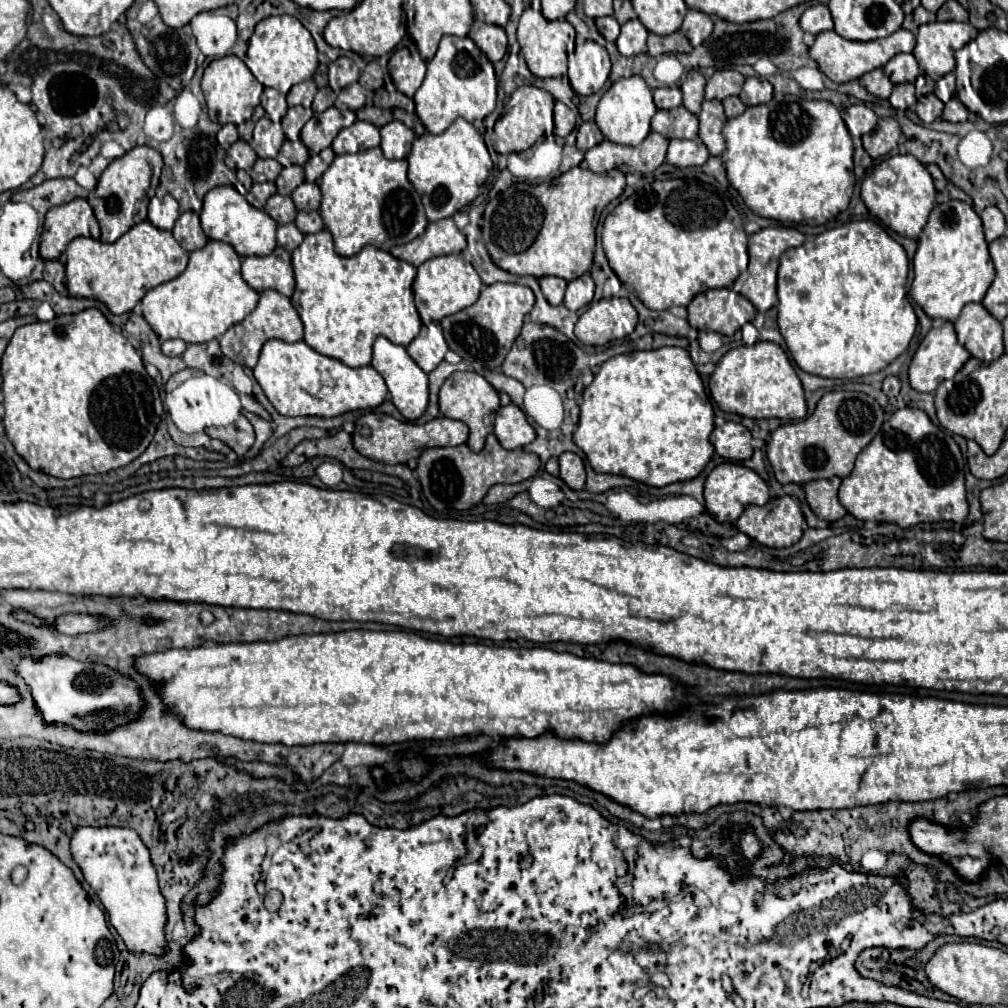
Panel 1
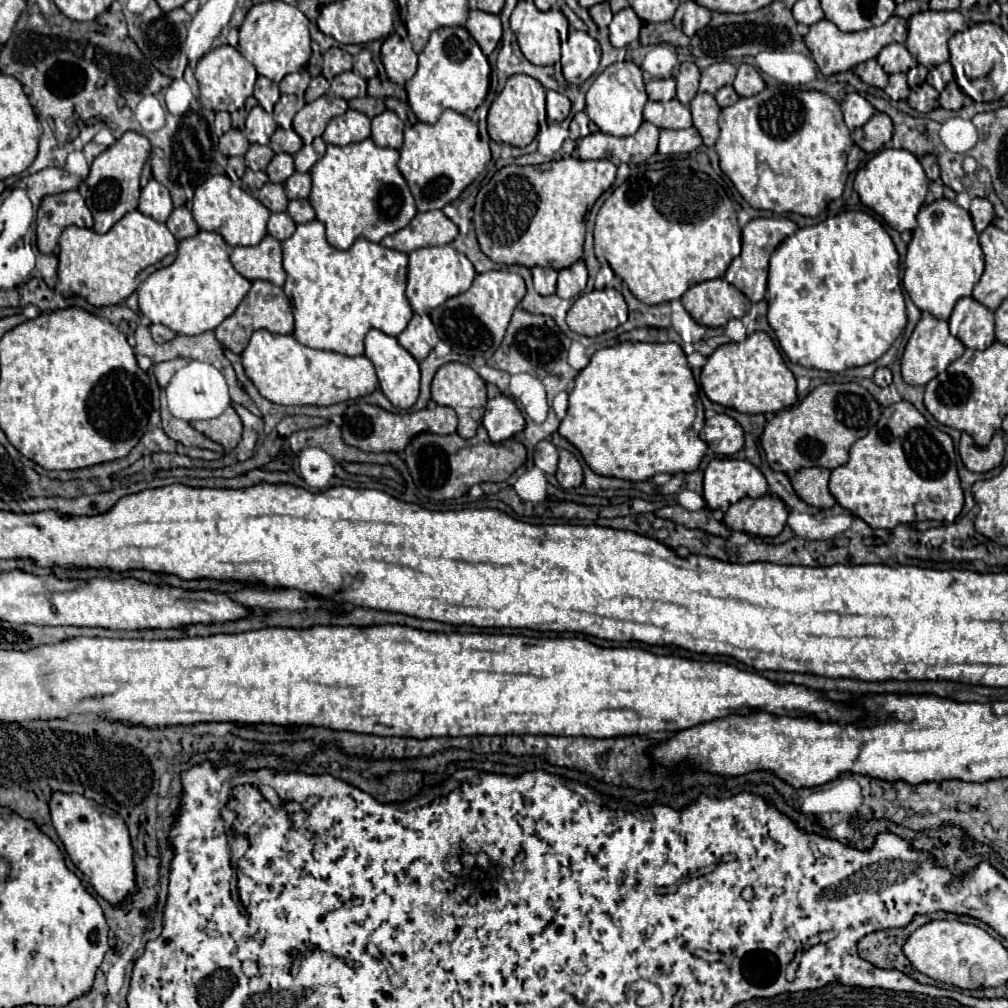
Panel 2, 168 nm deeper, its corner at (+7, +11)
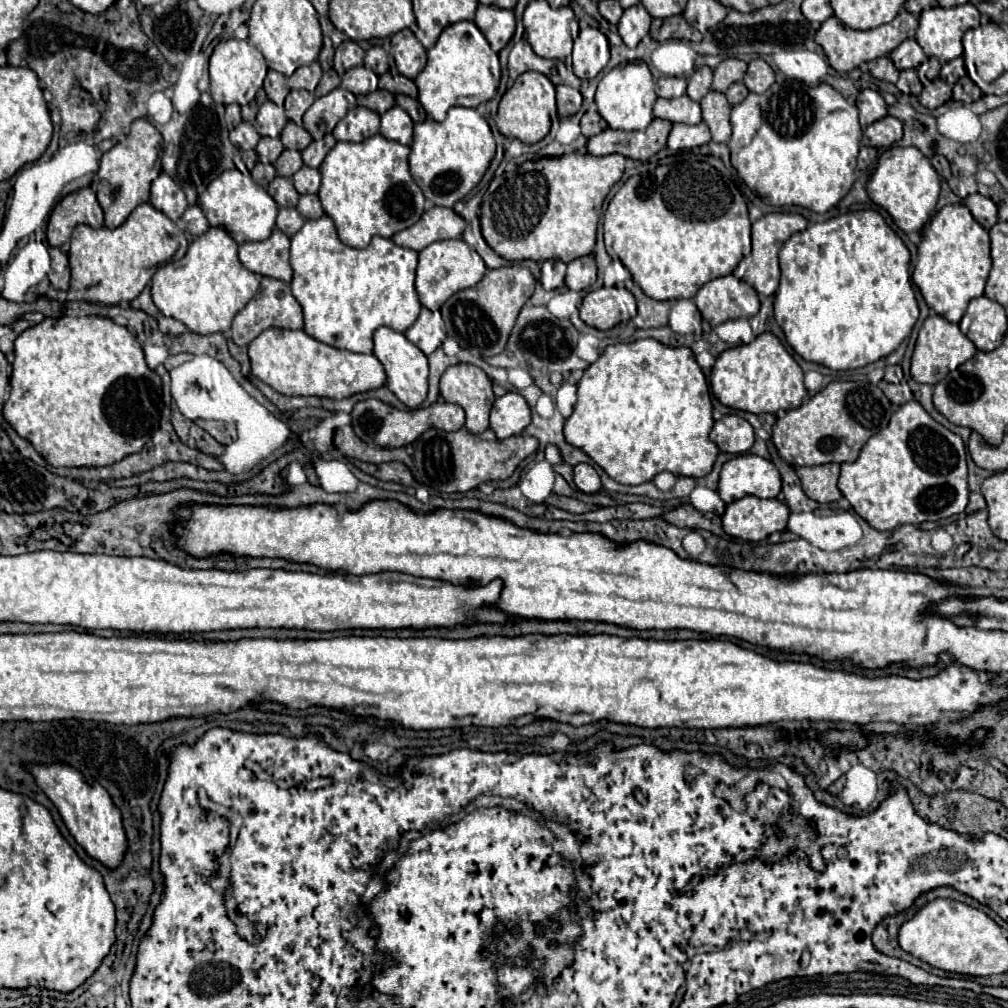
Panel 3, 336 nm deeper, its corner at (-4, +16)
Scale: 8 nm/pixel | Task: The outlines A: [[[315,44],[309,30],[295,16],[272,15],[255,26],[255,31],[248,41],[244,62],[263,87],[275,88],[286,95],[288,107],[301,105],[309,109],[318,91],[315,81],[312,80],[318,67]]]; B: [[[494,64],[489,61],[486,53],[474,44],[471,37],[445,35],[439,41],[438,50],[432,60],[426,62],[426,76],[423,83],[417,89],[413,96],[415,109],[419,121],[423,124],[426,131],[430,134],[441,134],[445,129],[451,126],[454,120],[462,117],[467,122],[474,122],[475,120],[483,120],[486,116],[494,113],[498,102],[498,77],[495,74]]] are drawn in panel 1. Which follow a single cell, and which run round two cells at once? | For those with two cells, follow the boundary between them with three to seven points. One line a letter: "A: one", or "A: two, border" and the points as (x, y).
A: two, border (311, 79), (296, 83), (286, 94)
B: one

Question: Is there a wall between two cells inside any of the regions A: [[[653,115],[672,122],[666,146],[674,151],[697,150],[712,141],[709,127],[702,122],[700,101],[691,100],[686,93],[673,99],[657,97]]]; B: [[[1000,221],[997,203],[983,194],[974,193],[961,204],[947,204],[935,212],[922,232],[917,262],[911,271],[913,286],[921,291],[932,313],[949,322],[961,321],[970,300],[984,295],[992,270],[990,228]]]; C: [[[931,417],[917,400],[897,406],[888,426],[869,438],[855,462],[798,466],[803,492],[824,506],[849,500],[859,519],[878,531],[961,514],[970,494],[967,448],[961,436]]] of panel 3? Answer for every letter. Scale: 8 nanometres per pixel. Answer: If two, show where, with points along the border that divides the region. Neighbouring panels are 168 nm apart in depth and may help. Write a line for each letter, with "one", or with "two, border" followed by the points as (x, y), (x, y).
A: two, border (701, 122), (693, 124), (675, 122), (672, 124)
B: two, border (964, 202), (970, 213), (988, 230)
C: two, border (840, 465), (837, 487), (844, 499)

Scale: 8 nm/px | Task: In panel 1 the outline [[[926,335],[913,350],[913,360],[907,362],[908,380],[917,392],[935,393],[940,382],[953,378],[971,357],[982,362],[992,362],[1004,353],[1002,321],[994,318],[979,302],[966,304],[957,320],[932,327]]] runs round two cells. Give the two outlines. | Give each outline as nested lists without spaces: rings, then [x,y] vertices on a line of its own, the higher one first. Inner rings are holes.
[[[970,302],[953,321],[958,342],[972,357],[992,362],[1004,353],[1002,321],[994,318],[979,302]]]
[[[946,321],[940,327],[932,327],[926,335],[913,350],[912,353],[915,352],[915,356],[913,356],[913,360],[908,360],[906,373],[909,383],[915,391],[935,393],[940,382],[953,378],[972,356],[958,342],[952,322]]]

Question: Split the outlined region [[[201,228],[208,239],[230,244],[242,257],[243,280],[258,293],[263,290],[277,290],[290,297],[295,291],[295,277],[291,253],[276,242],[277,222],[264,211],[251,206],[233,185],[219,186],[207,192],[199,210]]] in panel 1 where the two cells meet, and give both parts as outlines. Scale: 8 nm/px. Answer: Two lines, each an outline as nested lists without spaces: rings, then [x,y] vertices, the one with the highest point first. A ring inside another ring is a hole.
[[[233,185],[219,186],[207,192],[199,213],[201,228],[208,239],[230,244],[242,259],[248,256],[267,256],[278,245],[277,222],[264,209],[251,206]]]
[[[276,246],[267,256],[248,256],[242,259],[243,280],[258,293],[263,290],[277,290],[290,297],[295,291],[295,277],[291,253]]]

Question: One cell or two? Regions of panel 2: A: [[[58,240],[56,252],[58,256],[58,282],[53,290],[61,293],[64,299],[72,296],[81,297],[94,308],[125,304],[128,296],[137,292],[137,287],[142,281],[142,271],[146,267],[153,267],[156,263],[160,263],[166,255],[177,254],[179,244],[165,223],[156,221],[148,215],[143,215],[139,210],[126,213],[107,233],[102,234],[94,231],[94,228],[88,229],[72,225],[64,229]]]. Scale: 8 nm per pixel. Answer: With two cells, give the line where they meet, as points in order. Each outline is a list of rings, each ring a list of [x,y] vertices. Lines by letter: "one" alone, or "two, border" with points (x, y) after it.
A: one

